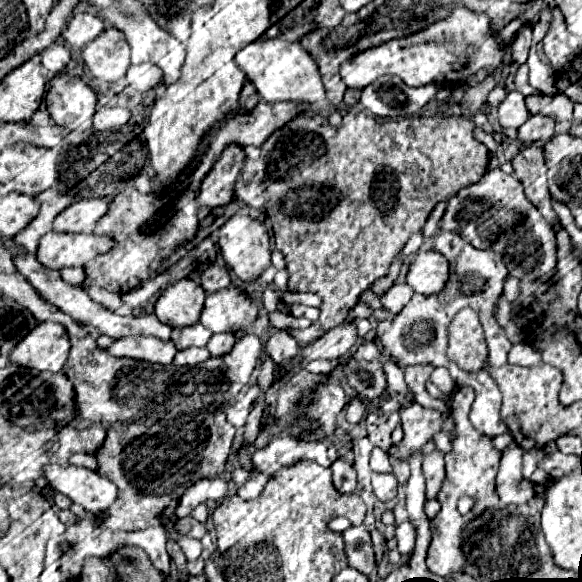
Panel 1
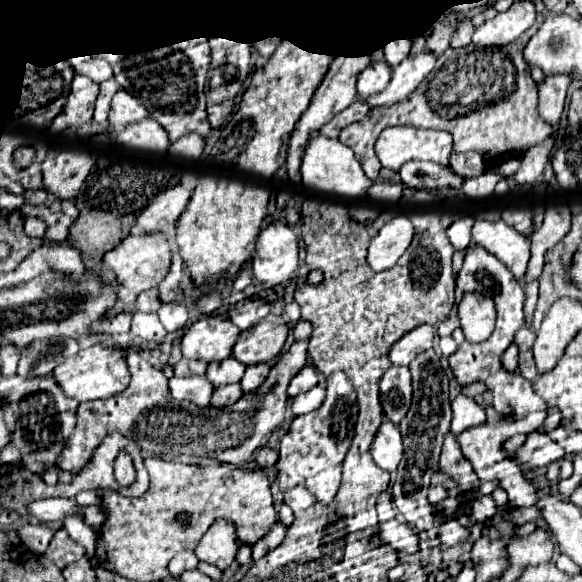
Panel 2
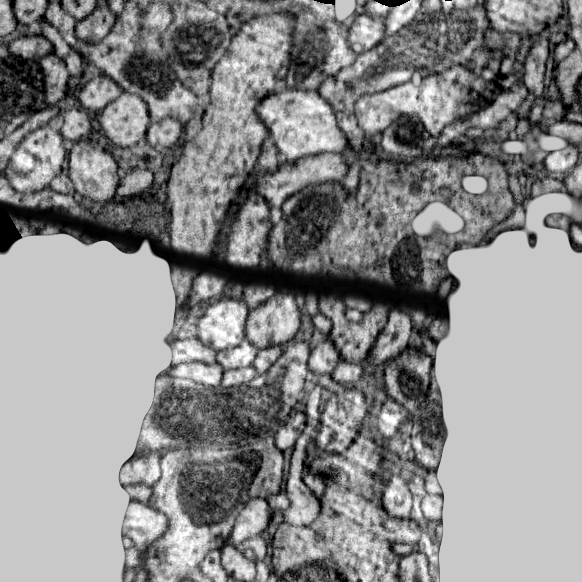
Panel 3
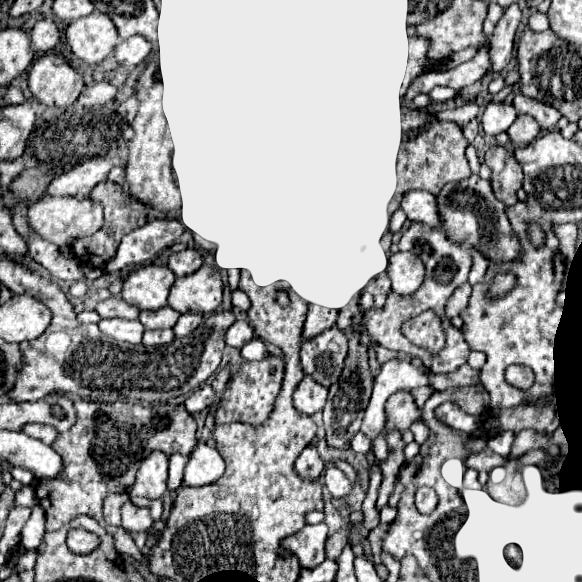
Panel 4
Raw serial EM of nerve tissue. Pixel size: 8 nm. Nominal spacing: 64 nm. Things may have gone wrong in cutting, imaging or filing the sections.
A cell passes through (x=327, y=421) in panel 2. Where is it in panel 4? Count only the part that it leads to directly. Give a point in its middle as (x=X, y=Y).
(x=250, y=396)

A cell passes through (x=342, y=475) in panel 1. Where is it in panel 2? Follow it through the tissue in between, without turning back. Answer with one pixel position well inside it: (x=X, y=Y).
(x=385, y=511)

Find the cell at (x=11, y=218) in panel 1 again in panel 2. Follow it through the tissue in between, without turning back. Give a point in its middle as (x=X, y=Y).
(x=37, y=228)

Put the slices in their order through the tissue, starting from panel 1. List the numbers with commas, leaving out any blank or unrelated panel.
1, 3, 4, 2

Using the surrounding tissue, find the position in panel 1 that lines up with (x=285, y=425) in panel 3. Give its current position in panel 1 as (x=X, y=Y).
(x=235, y=405)

